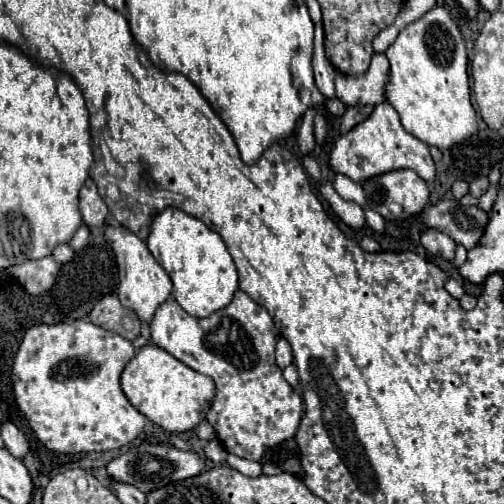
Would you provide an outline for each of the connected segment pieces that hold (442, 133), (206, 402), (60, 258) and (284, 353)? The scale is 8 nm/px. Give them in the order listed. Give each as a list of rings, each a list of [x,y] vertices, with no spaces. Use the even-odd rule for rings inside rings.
[[[434,5],[418,21],[406,25],[400,31],[398,39],[388,47],[386,57],[390,61],[390,81],[386,87],[386,101],[398,111],[402,127],[408,133],[418,137],[426,145],[434,145],[438,149],[448,149],[476,133],[478,129],[476,111],[470,103],[470,87],[468,87],[468,55],[458,23],[454,21],[448,5]]]
[[[152,343],[142,347],[136,357],[126,365],[122,373],[122,389],[128,401],[142,415],[174,435],[196,429],[198,423],[204,419],[202,413],[208,411],[216,395],[216,385],[208,375],[190,369],[188,365]]]
[[[58,245],[56,249],[54,249],[54,253],[52,253],[52,257],[54,257],[54,261],[56,263],[68,263],[70,259],[72,259],[72,255],[74,255],[74,251],[72,251],[72,247],[70,245]]]
[[[280,337],[278,345],[276,345],[276,363],[280,369],[284,369],[292,363],[292,347],[288,345],[288,341],[284,337]]]

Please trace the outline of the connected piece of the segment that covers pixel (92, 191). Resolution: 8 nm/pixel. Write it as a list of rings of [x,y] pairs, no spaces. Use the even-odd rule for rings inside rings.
[[[88,177],[84,187],[80,189],[80,211],[84,217],[84,223],[88,227],[102,227],[108,215],[108,205],[100,197],[96,183]]]

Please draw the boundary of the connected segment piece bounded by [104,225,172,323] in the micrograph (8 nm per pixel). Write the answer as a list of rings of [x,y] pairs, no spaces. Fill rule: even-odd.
[[[108,225],[104,229],[106,241],[112,245],[114,255],[116,255],[116,267],[118,267],[118,292],[116,295],[120,303],[128,309],[132,309],[140,321],[150,323],[158,305],[162,305],[170,295],[172,295],[172,281],[168,273],[162,269],[162,265],[152,257],[148,251],[148,245],[138,239],[130,229],[124,225]]]

